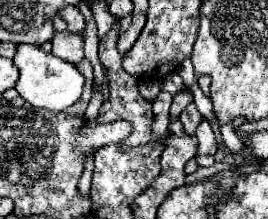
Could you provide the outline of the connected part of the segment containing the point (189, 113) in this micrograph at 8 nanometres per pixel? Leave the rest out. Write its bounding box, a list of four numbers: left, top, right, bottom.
[178,103,204,135]

